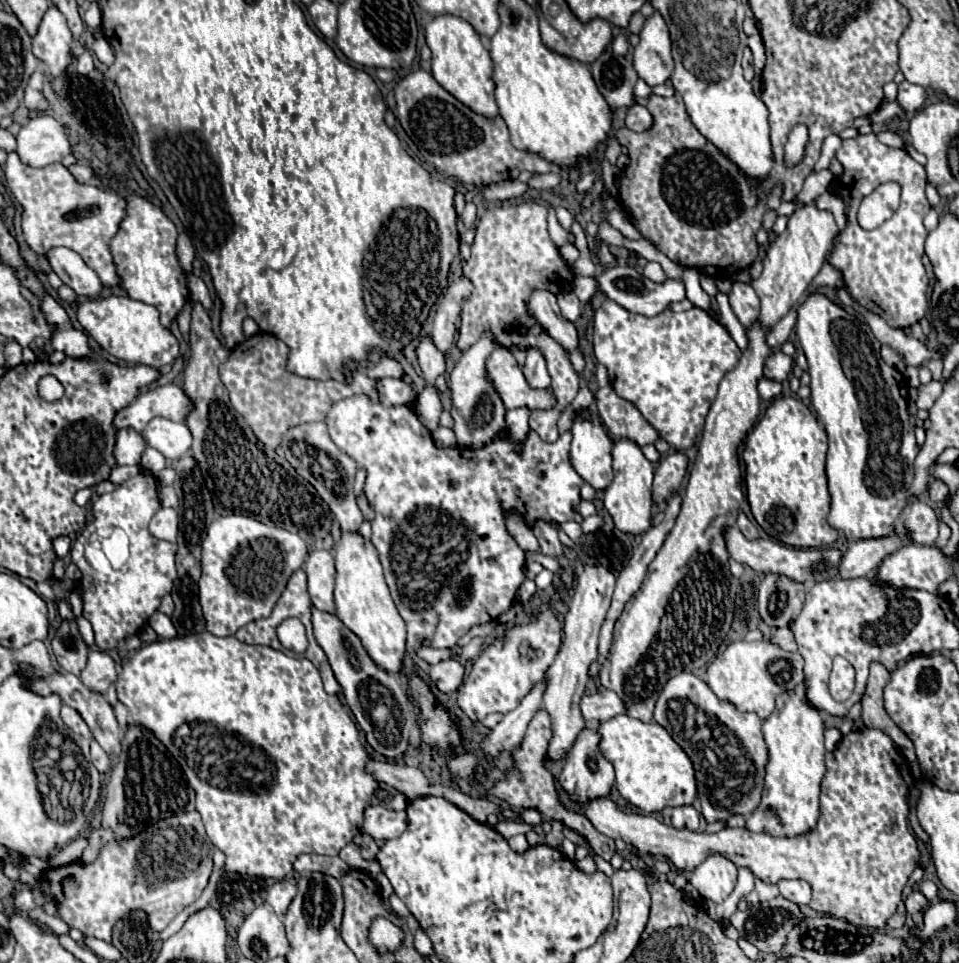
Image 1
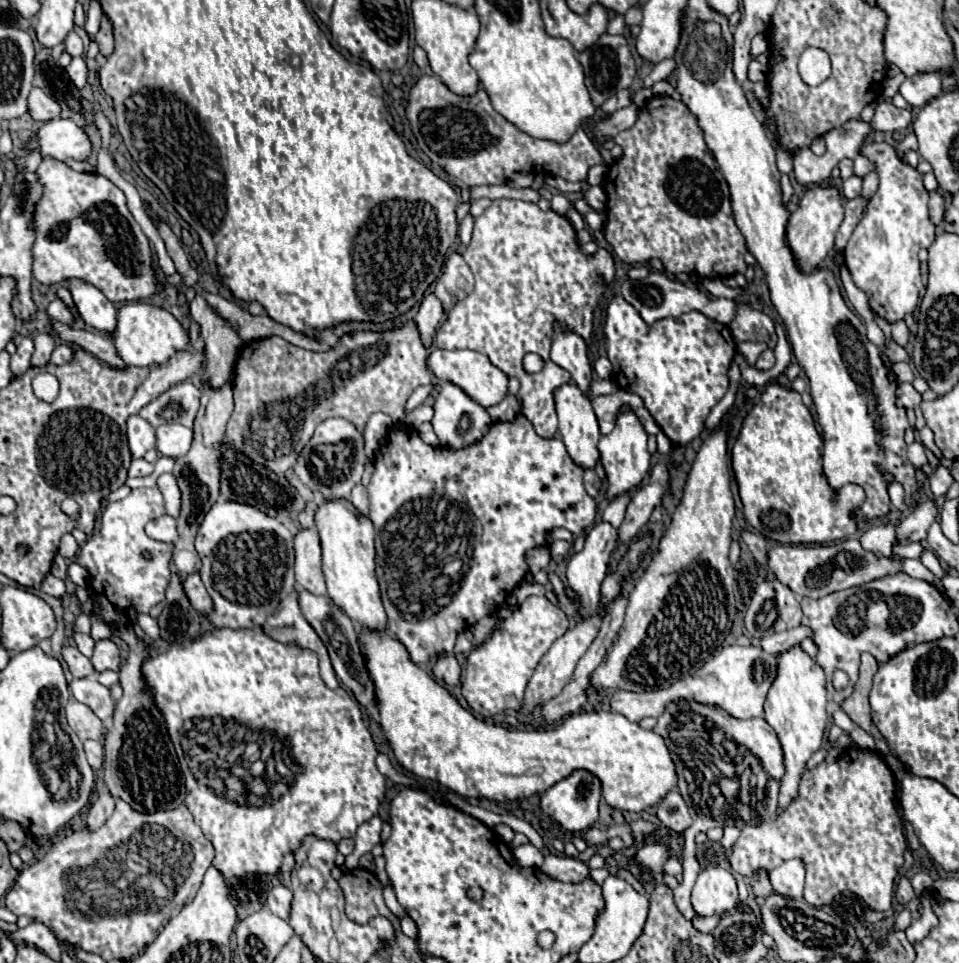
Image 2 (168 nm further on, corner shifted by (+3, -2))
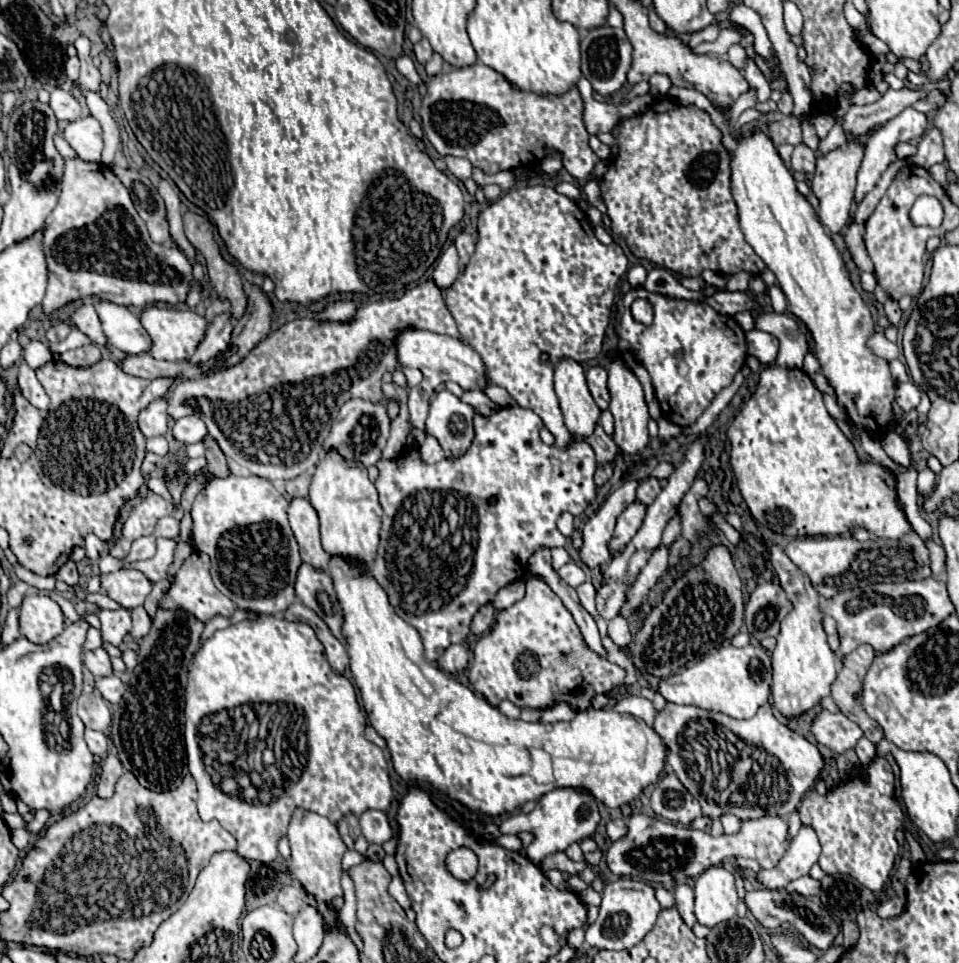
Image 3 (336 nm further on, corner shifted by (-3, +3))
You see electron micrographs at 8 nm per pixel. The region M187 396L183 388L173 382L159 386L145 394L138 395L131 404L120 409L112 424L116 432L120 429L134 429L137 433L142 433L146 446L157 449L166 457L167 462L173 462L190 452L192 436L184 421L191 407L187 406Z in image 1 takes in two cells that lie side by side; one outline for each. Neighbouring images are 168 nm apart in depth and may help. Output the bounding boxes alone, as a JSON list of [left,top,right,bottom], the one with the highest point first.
[[112,382,191,433],[142,417,192,462]]

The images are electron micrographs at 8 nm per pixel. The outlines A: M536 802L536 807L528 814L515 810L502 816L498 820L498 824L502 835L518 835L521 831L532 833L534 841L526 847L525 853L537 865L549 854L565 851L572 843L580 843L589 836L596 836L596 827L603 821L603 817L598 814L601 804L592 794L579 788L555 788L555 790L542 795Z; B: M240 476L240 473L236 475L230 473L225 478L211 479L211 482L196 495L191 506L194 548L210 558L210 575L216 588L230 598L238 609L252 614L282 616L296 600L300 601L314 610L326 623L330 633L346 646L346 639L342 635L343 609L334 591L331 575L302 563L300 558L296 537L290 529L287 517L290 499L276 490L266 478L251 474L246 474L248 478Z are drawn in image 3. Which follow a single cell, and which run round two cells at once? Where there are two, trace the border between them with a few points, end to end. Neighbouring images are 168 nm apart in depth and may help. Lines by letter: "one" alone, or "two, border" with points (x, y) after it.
A: one
B: two, border (302, 563), (298, 567), (294, 583), (296, 599)

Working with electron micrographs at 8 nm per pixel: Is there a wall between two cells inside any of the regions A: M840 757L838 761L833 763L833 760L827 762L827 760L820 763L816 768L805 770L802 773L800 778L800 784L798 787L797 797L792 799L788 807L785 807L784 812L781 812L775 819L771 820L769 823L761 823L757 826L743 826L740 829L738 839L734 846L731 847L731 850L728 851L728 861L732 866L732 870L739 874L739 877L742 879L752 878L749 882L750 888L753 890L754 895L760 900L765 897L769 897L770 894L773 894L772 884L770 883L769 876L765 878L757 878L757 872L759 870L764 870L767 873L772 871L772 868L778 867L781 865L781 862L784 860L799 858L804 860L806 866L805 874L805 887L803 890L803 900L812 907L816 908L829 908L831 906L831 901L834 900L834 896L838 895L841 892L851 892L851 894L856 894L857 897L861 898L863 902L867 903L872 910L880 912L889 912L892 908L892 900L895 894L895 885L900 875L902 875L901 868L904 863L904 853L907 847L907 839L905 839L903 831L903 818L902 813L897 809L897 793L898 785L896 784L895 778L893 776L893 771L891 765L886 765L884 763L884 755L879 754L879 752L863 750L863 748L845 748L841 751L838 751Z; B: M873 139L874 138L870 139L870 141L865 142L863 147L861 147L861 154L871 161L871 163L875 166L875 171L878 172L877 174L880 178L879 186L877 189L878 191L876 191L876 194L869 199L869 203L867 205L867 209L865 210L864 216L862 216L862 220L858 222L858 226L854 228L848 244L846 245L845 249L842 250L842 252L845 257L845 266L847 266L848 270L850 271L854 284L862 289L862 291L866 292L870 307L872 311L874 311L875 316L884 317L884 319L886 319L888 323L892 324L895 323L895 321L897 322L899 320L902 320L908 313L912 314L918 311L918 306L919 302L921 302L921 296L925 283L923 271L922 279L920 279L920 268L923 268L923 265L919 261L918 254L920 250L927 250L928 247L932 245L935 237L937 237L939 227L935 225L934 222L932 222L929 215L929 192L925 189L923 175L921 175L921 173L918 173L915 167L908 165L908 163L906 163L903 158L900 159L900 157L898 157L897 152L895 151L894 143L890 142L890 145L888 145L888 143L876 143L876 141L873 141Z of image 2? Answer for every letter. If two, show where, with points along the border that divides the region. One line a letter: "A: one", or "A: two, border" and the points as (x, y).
A: one
B: one

